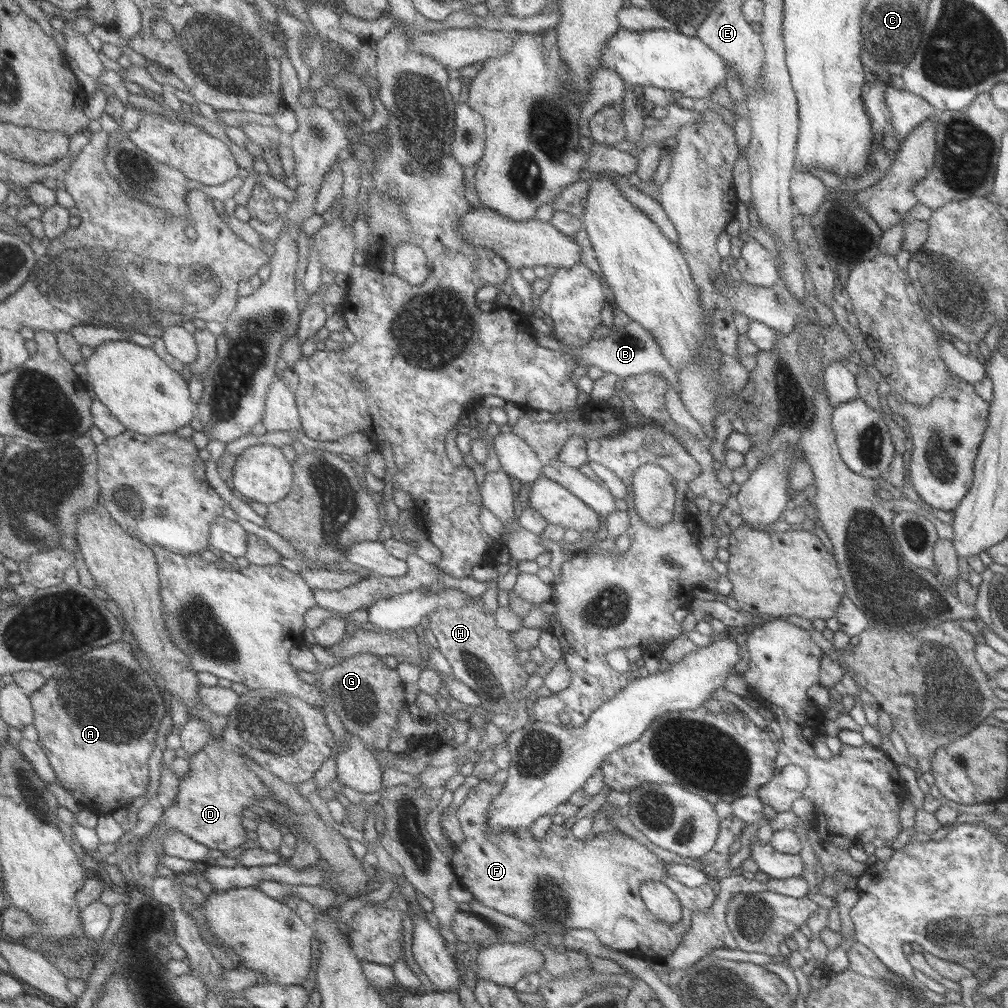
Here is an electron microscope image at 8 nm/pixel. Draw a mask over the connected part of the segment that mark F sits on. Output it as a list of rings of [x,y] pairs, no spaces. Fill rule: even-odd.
[[[480,781],[469,791],[467,800],[457,808],[457,818],[465,834],[463,843],[457,845],[451,857],[452,867],[458,881],[463,884],[479,903],[512,916],[534,928],[534,938],[545,943],[551,932],[567,934],[569,930],[592,930],[610,950],[628,951],[631,954],[660,961],[667,958],[678,946],[686,928],[690,926],[694,912],[706,912],[714,901],[713,887],[687,888],[664,872],[666,862],[651,853],[645,846],[623,834],[607,834],[601,838],[587,838],[579,842],[569,832],[541,834],[540,830],[521,828],[493,832],[489,828],[489,809],[493,801],[503,792],[505,782]],[[647,881],[661,882],[679,901],[681,920],[670,926],[657,920],[646,908],[639,896],[639,887]]]

